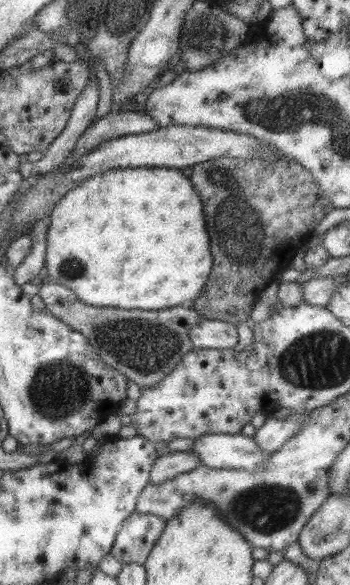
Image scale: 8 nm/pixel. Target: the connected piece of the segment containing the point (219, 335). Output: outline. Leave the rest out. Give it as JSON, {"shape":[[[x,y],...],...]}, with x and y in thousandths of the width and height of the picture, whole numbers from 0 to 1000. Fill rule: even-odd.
{"shape":[[[577,544],[543,564],[543,585],[563,597],[663,597],[680,585],[671,557]]]}

